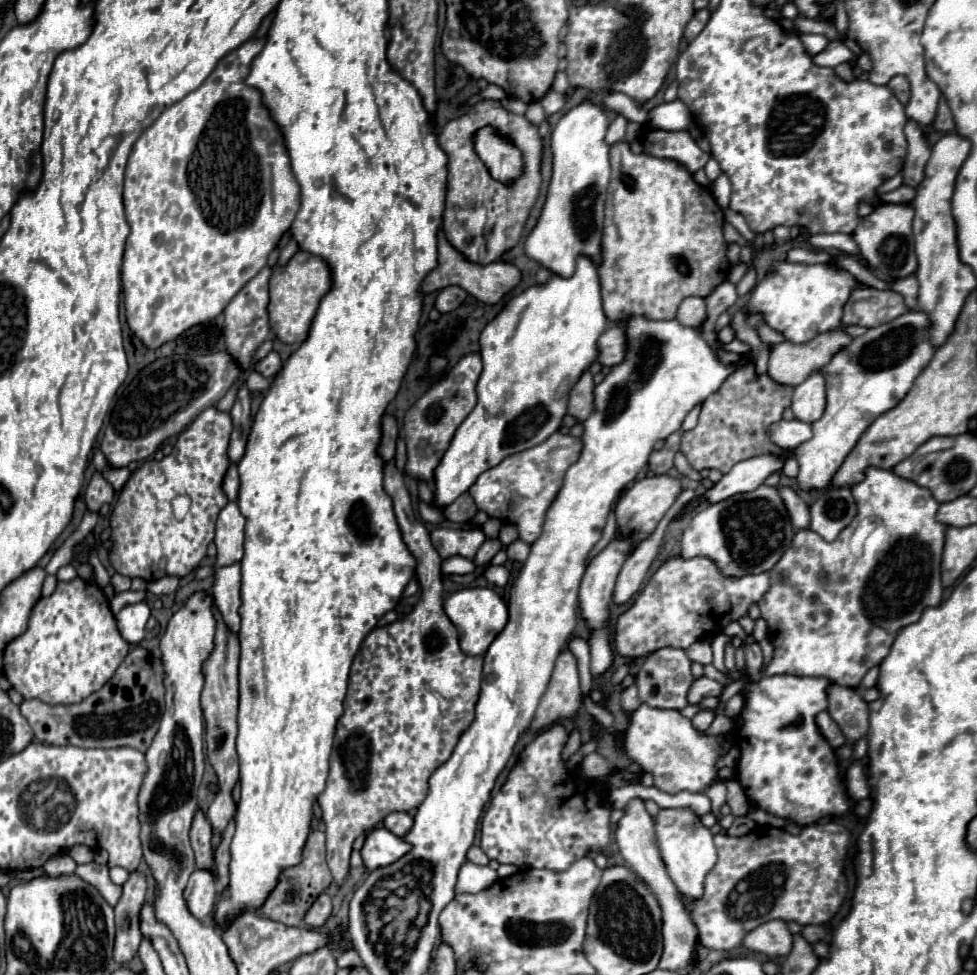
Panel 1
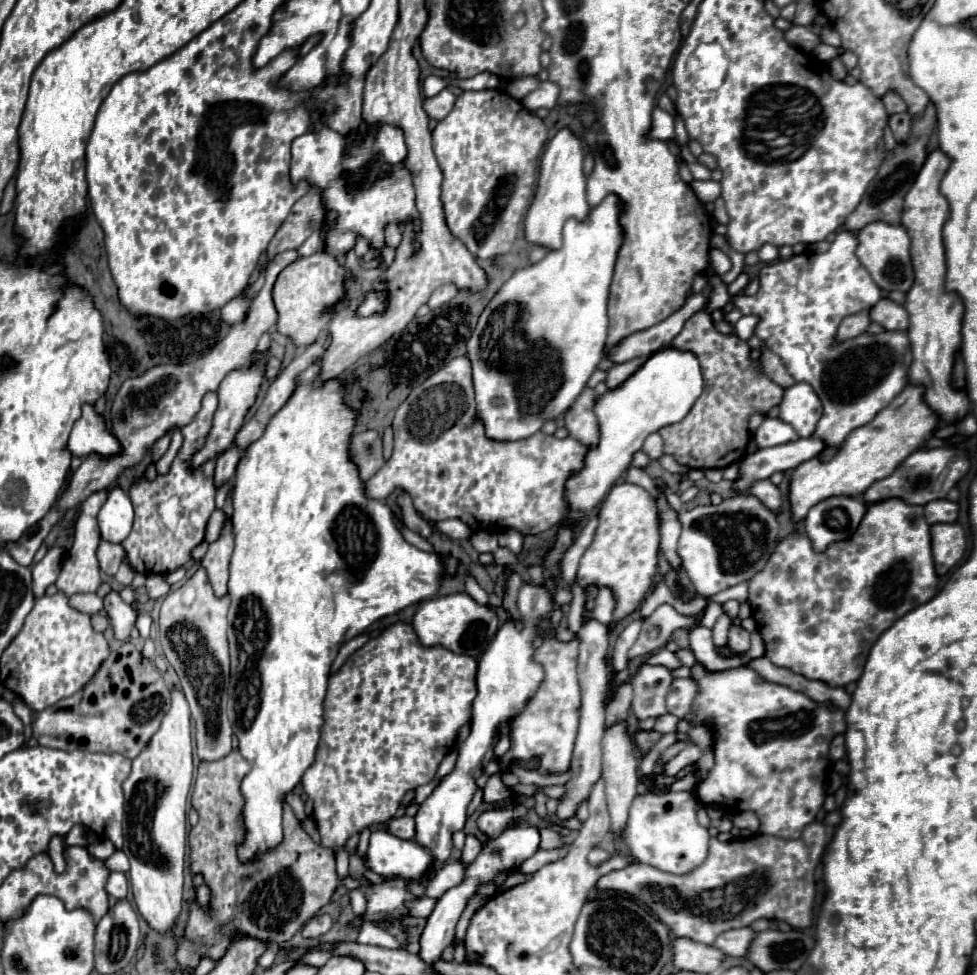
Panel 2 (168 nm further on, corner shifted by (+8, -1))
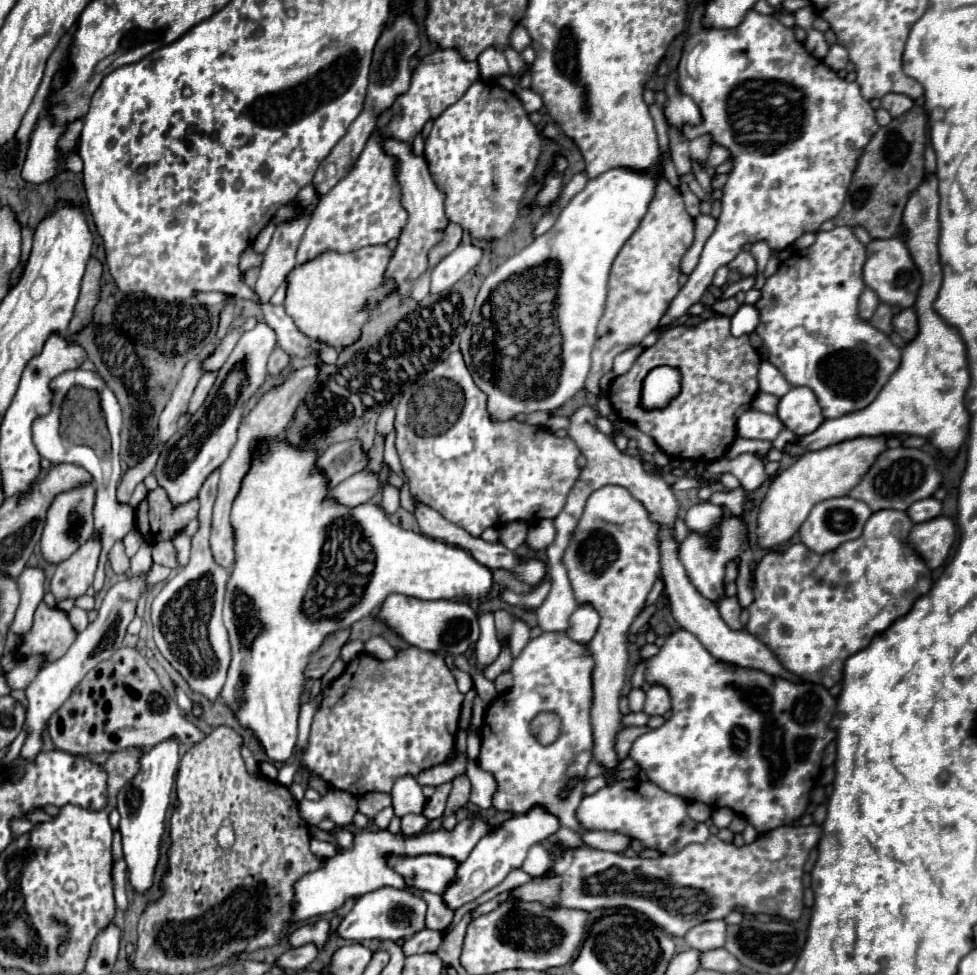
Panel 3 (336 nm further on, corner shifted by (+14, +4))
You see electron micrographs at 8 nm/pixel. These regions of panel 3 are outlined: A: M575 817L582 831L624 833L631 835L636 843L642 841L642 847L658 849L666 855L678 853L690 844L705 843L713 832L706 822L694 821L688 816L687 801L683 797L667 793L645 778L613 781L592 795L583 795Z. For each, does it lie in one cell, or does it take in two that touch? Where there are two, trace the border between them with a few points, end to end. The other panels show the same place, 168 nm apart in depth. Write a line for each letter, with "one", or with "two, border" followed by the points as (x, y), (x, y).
A: one

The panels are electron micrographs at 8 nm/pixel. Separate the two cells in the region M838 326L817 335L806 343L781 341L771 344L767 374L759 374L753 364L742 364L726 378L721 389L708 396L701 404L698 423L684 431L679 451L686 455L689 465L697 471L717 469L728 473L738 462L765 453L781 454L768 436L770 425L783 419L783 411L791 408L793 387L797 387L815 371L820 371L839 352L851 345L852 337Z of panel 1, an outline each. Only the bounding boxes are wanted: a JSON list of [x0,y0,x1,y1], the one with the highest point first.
[[767,326,852,387],[679,364,793,474]]

